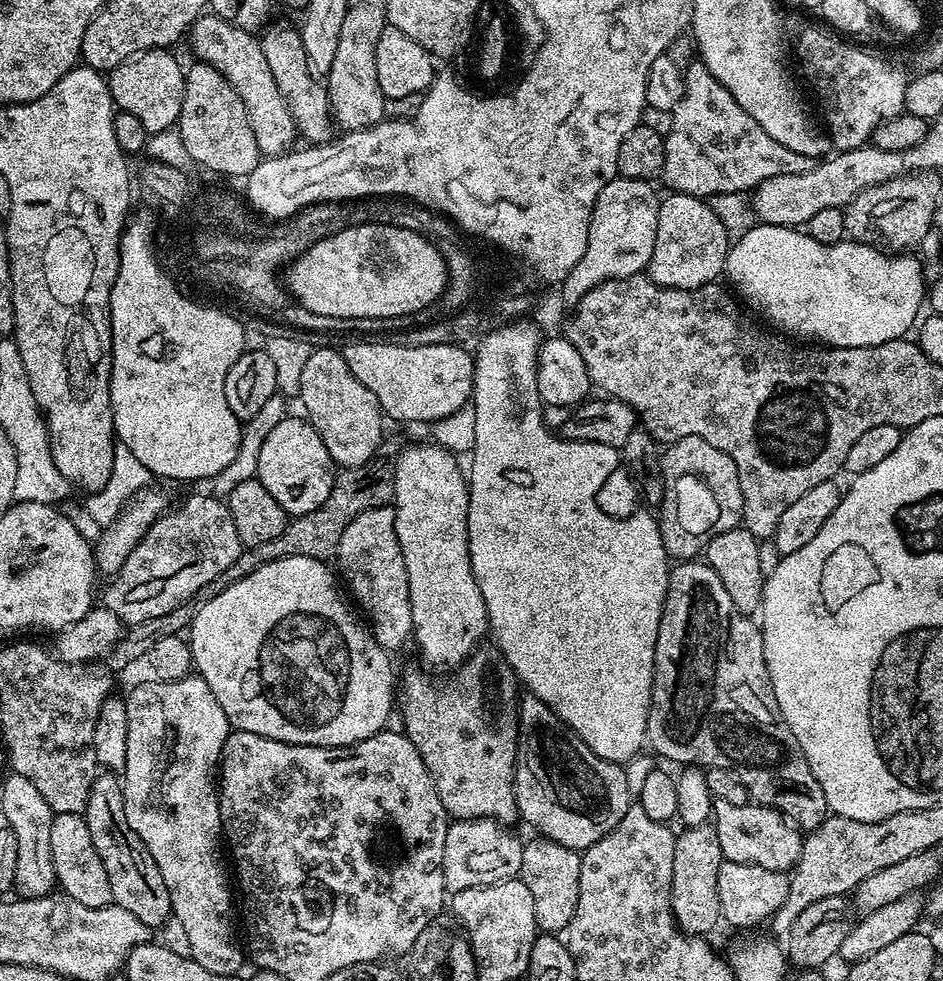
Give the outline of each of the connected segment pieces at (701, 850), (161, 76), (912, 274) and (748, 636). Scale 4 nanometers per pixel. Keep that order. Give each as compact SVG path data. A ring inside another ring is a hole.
M711 823L697 828L684 828L677 835L672 879L672 913L681 932L690 936L704 936L716 923L721 923L718 870L724 861L724 855L718 846L718 834Z
M152 48L123 60L107 77L113 105L126 114L134 114L149 134L169 131L179 121L184 97L185 69L166 48Z
M757 223L729 247L724 272L728 276L727 283L736 284L735 291L754 307L761 308L781 333L805 336L808 339L805 341L833 348L878 346L909 335L908 327L917 323L920 307L926 304L926 280L924 284L924 272L914 257L887 256L870 245L851 238L823 244L807 231L792 226Z
M693 558L677 563L669 571L654 666L646 740L650 748L652 744L651 751L657 757L665 756L676 766L699 766L705 770L748 768L748 795L755 803L777 809L785 820L801 830L811 830L821 824L830 809L822 794L822 786L818 786L818 778L814 778L792 728L785 722L774 698L761 625L734 611L730 594L726 594L726 586L722 586L722 578L714 574L707 562Z

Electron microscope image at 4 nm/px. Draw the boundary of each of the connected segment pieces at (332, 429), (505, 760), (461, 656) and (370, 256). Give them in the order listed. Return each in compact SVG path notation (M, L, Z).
M325 346L315 349L310 354L310 362L306 362L306 370L300 383L298 400L304 403L304 408L308 411L306 419L316 427L316 433L322 438L333 465L340 468L362 466L379 453L376 451L379 450L380 439L384 436L386 417L380 410L378 398L374 398L374 394L370 394L370 390L366 390L366 386L362 386L362 382L354 378L354 374L350 374L350 366L346 366L343 351L336 349L335 352L332 346Z
M506 662L501 663L500 676L480 676L480 668L476 664L467 665L468 672L459 673L460 681L457 684L448 684L443 688L440 684L428 684L428 680L420 672L408 672L404 676L405 688L399 689L398 696L404 701L399 701L398 712L404 715L404 725L402 731L408 737L409 742L418 750L422 762L426 766L429 776L432 777L432 784L436 788L438 798L442 806L448 811L452 820L497 820L505 826L512 826L517 823L518 811L516 809L516 751L520 748L520 706L518 703L518 681L516 671Z
M435 442L416 444L408 448L397 460L394 526L398 534L398 546L408 575L410 606L412 607L412 631L414 644L420 647L420 656L432 668L456 668L469 659L476 643L490 632L488 611L472 569L472 555L468 549L468 482L460 473L455 455Z
M359 224L353 228L344 228L341 232L335 232L333 236L327 236L325 240L319 240L317 244L311 244L307 252L301 252L295 260L287 265L288 280L286 288L291 299L296 300L308 312L316 316L333 316L336 320L388 320L391 316L408 316L411 312L420 312L423 308L431 306L435 300L443 297L450 283L450 269L440 254L440 249L431 240L420 236L417 232L411 232L405 228L395 228L389 224Z

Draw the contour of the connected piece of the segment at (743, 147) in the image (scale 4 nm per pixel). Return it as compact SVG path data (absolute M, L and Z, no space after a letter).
M702 62L687 65L684 73L684 96L678 106L672 111L674 126L670 134L664 137L664 170L662 180L669 184L673 193L685 192L687 196L705 198L723 192L751 193L764 180L769 180L780 174L802 174L814 166L813 157L800 154L782 146L782 142L774 142L738 102L730 94L722 82L710 74L710 70Z

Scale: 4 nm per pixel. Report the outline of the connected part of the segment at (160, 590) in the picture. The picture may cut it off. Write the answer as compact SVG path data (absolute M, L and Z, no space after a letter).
M211 494L192 496L174 508L157 518L148 535L141 538L124 565L111 577L112 589L108 592L106 607L125 625L169 614L170 610L186 602L194 590L206 586L210 578L218 578L218 574L222 574L222 570L226 570L226 566L230 566L242 551L238 530L234 530L234 518L230 518L230 510L223 499Z

